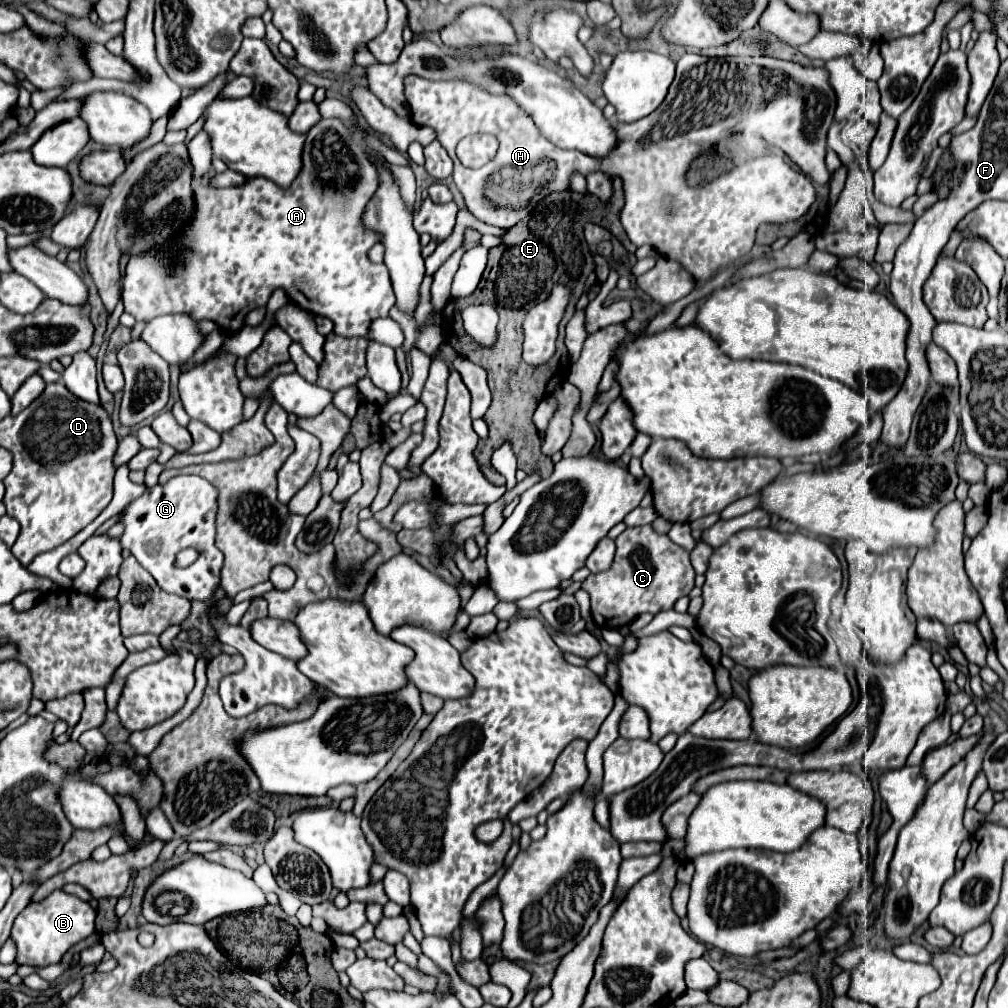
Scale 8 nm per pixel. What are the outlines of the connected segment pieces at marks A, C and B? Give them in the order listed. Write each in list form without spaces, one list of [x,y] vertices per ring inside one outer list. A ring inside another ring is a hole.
[[[325,118],[307,132],[303,168],[291,188],[279,188],[265,178],[247,178],[241,188],[195,186],[197,212],[191,220],[193,224],[185,228],[177,244],[129,260],[123,286],[125,312],[135,316],[135,320],[145,322],[161,314],[189,312],[195,320],[207,318],[221,328],[235,332],[245,324],[245,316],[253,308],[267,304],[275,288],[285,288],[299,308],[333,320],[335,334],[365,336],[371,320],[387,316],[395,304],[387,268],[367,260],[367,250],[377,244],[377,236],[373,236],[375,232],[361,228],[361,214],[377,186],[375,166],[367,160],[353,134],[341,120]],[[185,248],[193,248],[187,256],[187,266],[183,270],[173,270],[171,256],[181,254]]]
[[[651,524],[625,530],[615,538],[615,544],[617,544],[617,554],[611,568],[599,574],[589,574],[587,580],[581,584],[581,588],[587,590],[591,596],[591,616],[597,626],[619,628],[623,624],[629,624],[643,612],[657,614],[661,610],[669,610],[681,596],[687,596],[693,590],[695,570],[689,562],[689,552],[677,546],[667,534],[659,534]]]
[[[63,890],[51,892],[41,902],[31,902],[25,912],[21,912],[13,924],[11,940],[17,946],[15,962],[19,965],[44,967],[55,964],[61,960],[61,956],[79,940],[87,938],[95,930],[95,910],[89,906],[89,902],[83,902],[81,898],[67,894]]]

